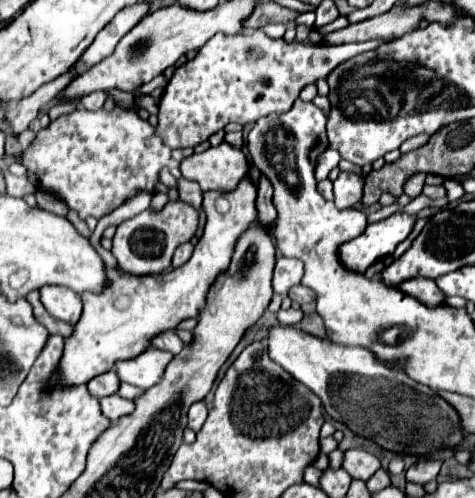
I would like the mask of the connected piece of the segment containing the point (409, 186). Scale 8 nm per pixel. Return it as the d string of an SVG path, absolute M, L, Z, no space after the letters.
M425 173L423 175L415 175L415 177L411 177L407 183L405 183L405 195L409 195L411 199L415 199L417 195L421 195L421 191L423 191L423 185L425 185Z

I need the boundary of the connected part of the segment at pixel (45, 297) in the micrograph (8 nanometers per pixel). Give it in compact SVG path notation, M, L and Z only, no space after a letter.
M45 285L41 289L41 303L51 315L69 325L75 325L81 317L81 297L71 289Z

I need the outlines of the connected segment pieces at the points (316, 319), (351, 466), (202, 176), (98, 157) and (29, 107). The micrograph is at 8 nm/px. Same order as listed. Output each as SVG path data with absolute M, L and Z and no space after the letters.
M317 314L305 315L301 321L302 329L312 335L326 338L326 331L321 317Z
M349 449L345 451L345 457L343 457L343 465L341 465L353 479L361 479L361 481L367 481L379 467L379 459L369 453L369 451L363 451L363 449Z
M227 141L185 157L179 169L185 179L197 181L203 191L231 191L249 171L241 149L231 147Z
M115 105L113 111L87 111L79 107L69 115L57 117L45 129L39 129L35 133L33 143L21 155L21 163L27 167L27 173L37 173L39 189L59 197L69 209L77 211L81 219L101 219L103 215L115 211L141 191L155 193L155 185L159 183L159 171L167 167L169 161L171 149L157 135L155 127L139 117L137 107L123 109L119 105Z
M71 67L67 73L63 73L63 77L57 77L55 81L43 85L43 89L37 89L31 97L23 97L23 101L11 105L11 109L7 109L7 119L11 121L13 133L19 135L21 131L25 131L29 123L39 115L39 111L45 105L49 105L53 99L57 99L59 93L75 79L77 73L79 69Z

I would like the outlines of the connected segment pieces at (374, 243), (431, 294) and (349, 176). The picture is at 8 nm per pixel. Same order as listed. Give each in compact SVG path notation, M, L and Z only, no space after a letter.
M397 211L379 223L367 225L359 237L341 245L339 251L343 263L351 271L365 273L365 269L371 267L377 259L393 255L395 247L409 237L413 225L415 217L405 211Z
M413 277L407 281L401 281L397 285L399 291L415 297L417 301L421 301L423 305L441 305L443 303L443 293L439 293L439 287L435 285L435 281L431 279L423 279L423 277Z
M339 173L339 177L333 183L335 207L337 209L355 207L363 197L363 185L365 185L365 175L359 177L355 173Z

